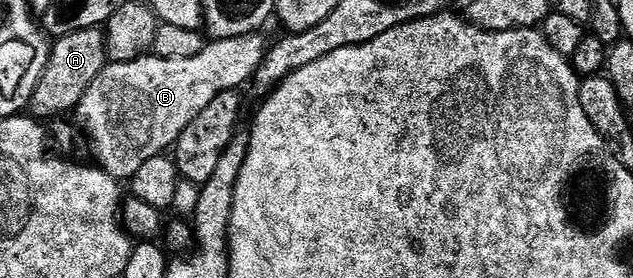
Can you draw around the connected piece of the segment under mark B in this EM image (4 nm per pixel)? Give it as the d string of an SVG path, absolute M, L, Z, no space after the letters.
M261 36L211 39L196 58L165 60L151 54L127 64L107 63L106 68L96 74L96 82L88 86L76 109L76 117L98 159L95 160L97 167L115 180L126 182L148 158L173 149L184 126L188 126L216 94L241 89L241 84L249 85L253 81L254 71L266 56L268 47Z

